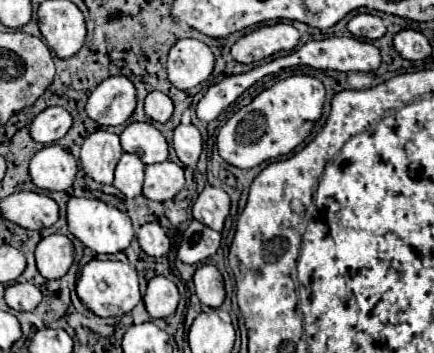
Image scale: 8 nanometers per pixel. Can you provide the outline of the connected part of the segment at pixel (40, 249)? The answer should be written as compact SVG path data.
M55 233L39 241L35 249L35 259L37 259L37 269L45 279L59 279L73 265L75 249L67 235Z

